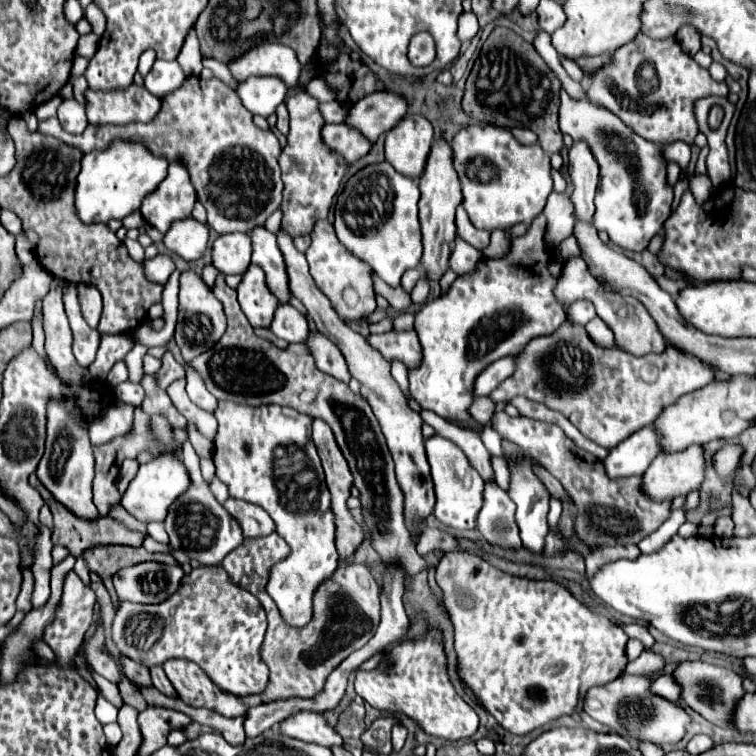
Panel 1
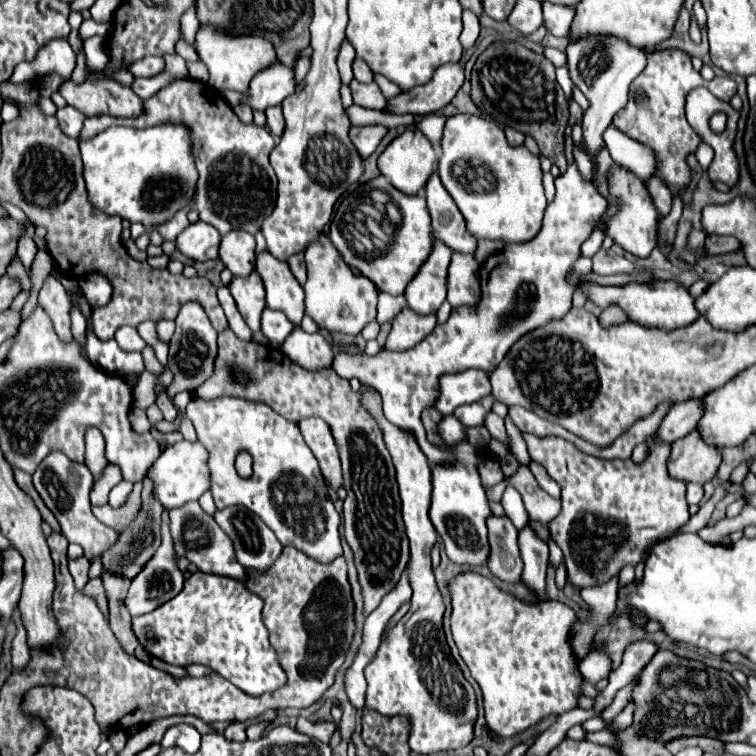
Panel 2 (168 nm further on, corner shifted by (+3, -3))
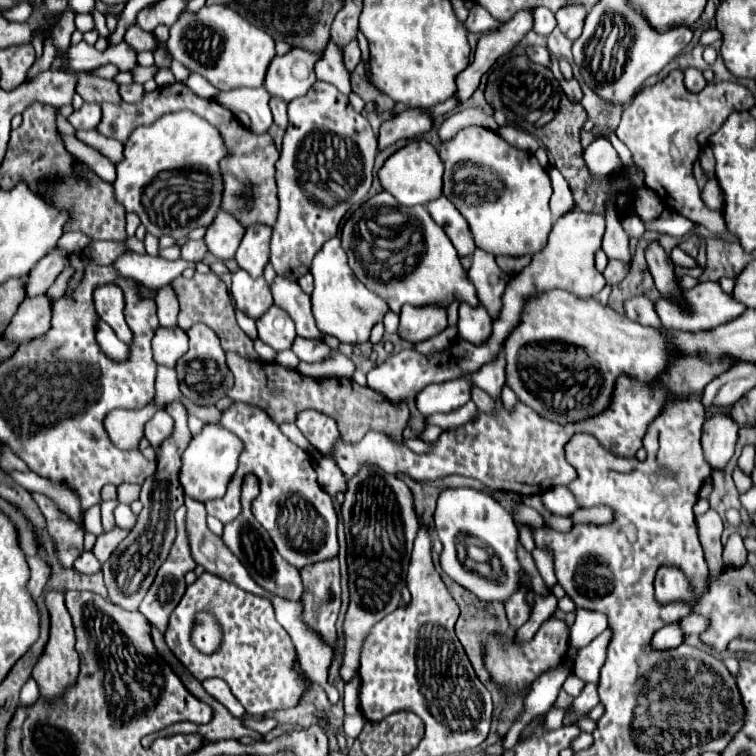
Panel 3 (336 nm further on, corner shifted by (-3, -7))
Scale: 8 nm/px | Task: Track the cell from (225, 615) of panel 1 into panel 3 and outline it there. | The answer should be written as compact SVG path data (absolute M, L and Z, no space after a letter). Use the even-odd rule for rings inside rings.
M204 572L186 588L182 602L172 612L172 620L164 638L174 656L196 680L204 682L206 678L222 678L250 716L286 710L300 702L300 678L292 668L292 660L296 656L294 644L288 632L274 618L274 608L268 598L248 594L236 584ZM200 610L214 612L224 628L224 644L220 646L220 652L212 656L200 656L200 652L196 652L190 644L192 620Z

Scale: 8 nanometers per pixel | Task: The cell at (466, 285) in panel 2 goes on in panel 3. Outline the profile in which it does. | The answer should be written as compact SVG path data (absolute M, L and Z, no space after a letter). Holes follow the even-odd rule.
M460 304L460 320L458 320L458 336L470 344L484 344L492 334L492 320L484 306L468 308L468 304Z

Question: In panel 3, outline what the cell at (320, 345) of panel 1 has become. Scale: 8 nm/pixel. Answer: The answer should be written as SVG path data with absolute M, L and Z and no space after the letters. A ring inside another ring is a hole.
M296 336L294 344L292 344L292 352L298 356L298 360L302 362L320 362L326 356L330 356L330 348L324 342L318 340L304 340L300 336Z

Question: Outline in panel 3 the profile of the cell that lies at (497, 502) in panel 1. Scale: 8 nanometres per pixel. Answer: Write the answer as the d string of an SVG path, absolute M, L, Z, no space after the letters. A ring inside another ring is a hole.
M524 586L520 588L520 592L516 592L516 596L512 596L512 600L508 600L504 604L506 608L506 616L508 616L508 622L514 630L520 628L520 624L524 624L524 620L530 618L530 610L528 610L528 604L524 600Z

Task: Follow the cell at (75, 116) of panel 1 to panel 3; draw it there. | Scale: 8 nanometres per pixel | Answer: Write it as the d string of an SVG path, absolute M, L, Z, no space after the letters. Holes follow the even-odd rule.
M88 102L68 116L68 122L76 130L94 130L100 124L100 120L102 120L100 104L88 104Z

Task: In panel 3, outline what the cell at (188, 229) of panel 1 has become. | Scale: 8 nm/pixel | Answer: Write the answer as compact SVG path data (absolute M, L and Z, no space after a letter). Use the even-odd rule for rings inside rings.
M218 212L216 220L208 226L208 232L204 236L204 242L208 246L208 252L212 252L220 260L230 260L236 254L236 248L240 246L244 238L246 228L228 212Z

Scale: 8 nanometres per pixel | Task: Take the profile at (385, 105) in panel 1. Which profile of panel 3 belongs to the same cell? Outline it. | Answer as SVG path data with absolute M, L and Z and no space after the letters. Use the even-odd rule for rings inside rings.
M520 10L512 20L502 24L498 30L482 34L482 38L478 40L474 62L464 72L460 72L456 82L458 84L456 96L462 102L476 92L480 78L492 68L492 64L498 58L510 54L520 44L520 40L532 30L532 24L534 24L532 10Z

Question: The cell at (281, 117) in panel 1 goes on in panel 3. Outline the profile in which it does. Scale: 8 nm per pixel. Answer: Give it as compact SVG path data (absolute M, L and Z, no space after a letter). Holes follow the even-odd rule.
M276 96L270 98L270 110L272 110L272 116L274 116L274 122L276 122L280 128L286 128L286 126L288 126L286 106L288 106L288 104L286 104L282 98L276 98Z

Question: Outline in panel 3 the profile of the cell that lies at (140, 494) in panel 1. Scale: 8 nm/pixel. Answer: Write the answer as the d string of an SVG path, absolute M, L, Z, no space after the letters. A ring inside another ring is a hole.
M208 424L202 428L200 434L192 438L188 448L184 450L182 456L182 470L180 470L180 482L184 486L184 494L192 496L194 500L208 502L214 498L222 498L226 494L226 486L232 480L236 468L238 468L238 458L244 450L244 444L238 436L228 432L222 426Z

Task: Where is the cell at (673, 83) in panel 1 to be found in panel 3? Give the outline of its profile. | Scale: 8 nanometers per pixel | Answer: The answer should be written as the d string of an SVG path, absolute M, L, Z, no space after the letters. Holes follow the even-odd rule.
M676 70L658 84L646 86L636 94L634 102L622 114L616 136L630 148L634 164L646 172L646 186L652 188L668 208L690 220L696 220L712 234L720 236L726 230L722 212L708 210L700 200L700 188L692 176L692 164L702 146L708 144L708 136L716 132L716 128L720 128L720 124L734 110L750 108L754 108L754 94L746 86L736 82L712 82L706 84L700 94L690 94L684 88L684 74Z

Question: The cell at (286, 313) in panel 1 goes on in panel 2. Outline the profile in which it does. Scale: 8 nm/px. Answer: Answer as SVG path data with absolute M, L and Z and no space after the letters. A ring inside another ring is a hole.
M266 308L262 314L262 334L276 344L282 344L288 334L294 330L296 326L288 320L288 316L280 310L270 310Z

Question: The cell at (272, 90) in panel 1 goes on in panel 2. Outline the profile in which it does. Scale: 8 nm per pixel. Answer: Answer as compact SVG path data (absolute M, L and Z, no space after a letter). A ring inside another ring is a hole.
M278 62L274 68L268 68L268 72L258 72L246 92L224 92L224 96L230 106L246 104L252 110L264 112L270 106L280 106L282 100L294 92L294 88L296 82L292 68Z

